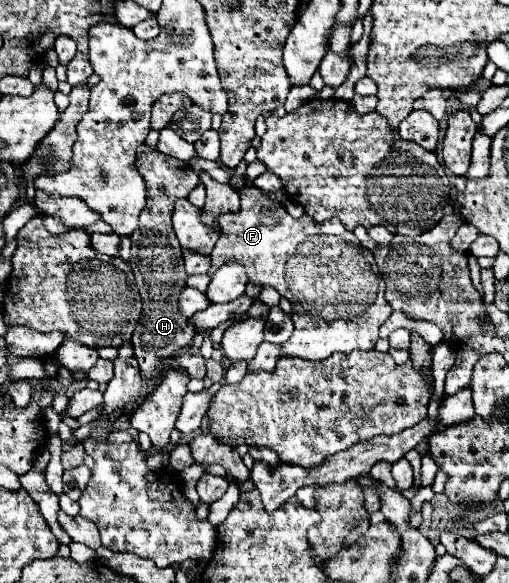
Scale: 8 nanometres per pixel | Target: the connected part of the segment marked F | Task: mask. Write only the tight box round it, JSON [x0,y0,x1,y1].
[212,186,392,360]

